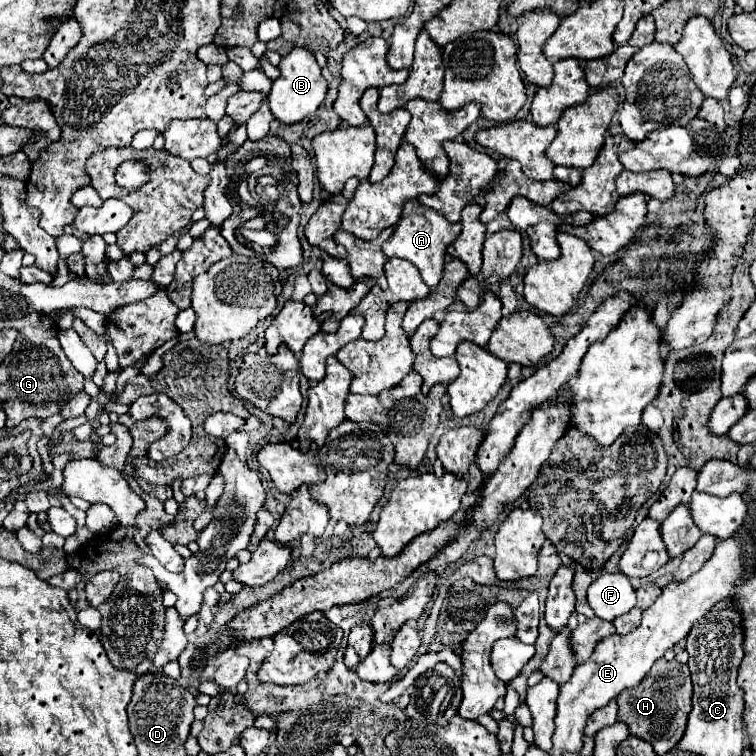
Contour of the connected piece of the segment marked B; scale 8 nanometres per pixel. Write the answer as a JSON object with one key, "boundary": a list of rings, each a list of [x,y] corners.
{"boundary":[[[294,48],[294,52],[288,52],[280,62],[280,76],[272,82],[272,90],[266,96],[266,102],[274,114],[274,118],[282,124],[294,124],[304,120],[306,116],[312,116],[318,106],[324,102],[328,84],[320,74],[320,66],[316,64],[316,58],[312,52],[306,52],[304,48]]]}

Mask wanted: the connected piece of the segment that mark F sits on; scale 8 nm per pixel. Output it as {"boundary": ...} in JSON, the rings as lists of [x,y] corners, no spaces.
{"boundary":[[[600,574],[588,588],[588,604],[596,616],[614,620],[636,606],[636,592],[624,574]]]}

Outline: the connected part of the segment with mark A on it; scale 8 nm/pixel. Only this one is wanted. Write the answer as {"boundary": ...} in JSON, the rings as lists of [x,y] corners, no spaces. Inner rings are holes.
{"boundary":[[[408,200],[402,212],[402,218],[396,224],[394,234],[382,244],[382,252],[388,258],[404,258],[412,262],[420,270],[422,280],[434,290],[442,278],[442,270],[446,264],[446,248],[458,238],[458,234],[460,234],[458,222],[452,224],[440,212],[434,212],[422,206],[418,200]]]}

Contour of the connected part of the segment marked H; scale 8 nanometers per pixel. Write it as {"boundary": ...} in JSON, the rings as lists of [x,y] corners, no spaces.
{"boundary":[[[660,658],[638,686],[624,690],[616,700],[620,706],[618,720],[628,724],[630,734],[652,742],[654,752],[664,754],[666,750],[672,750],[684,736],[686,720],[692,710],[690,670],[686,664]]]}

